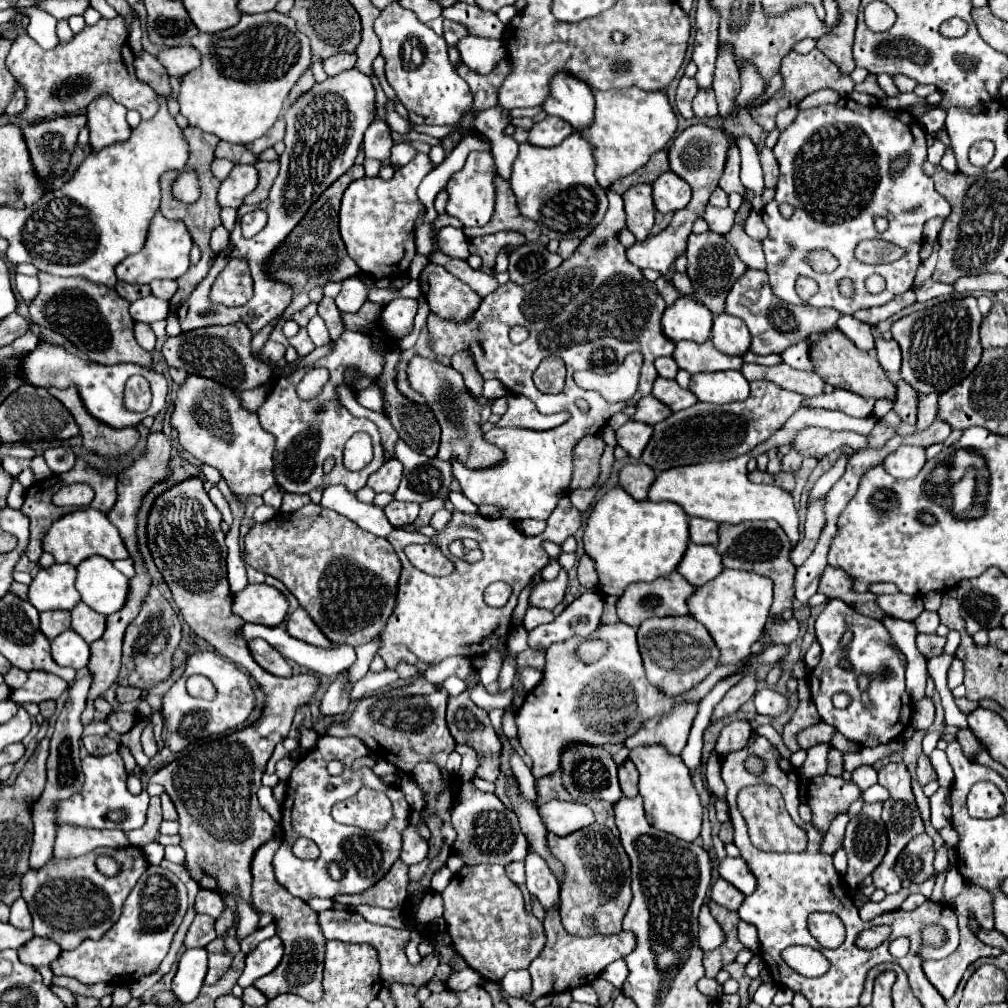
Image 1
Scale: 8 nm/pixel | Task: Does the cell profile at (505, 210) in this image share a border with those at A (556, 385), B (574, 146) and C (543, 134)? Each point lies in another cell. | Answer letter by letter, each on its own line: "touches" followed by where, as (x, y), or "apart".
A: apart
B: touches (519, 210)
C: apart

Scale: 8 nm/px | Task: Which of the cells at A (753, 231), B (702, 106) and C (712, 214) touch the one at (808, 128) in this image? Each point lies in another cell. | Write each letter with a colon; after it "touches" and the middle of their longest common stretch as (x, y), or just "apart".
A: touches (765, 225)
B: apart
C: apart

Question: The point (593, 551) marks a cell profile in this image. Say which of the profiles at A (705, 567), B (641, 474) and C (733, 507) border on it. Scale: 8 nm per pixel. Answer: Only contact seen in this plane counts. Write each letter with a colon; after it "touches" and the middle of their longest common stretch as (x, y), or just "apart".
A: touches (683, 555)
B: touches (631, 495)
C: touches (670, 501)

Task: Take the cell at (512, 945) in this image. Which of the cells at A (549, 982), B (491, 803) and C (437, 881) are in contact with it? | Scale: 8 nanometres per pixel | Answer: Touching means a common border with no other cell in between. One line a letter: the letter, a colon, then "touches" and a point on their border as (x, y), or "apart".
A: touches (543, 946)
B: touches (485, 863)
C: touches (447, 885)

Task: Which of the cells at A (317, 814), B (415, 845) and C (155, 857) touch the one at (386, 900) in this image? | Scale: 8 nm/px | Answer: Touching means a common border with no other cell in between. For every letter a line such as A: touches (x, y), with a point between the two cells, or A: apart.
A: touches (368, 887)
B: touches (403, 862)
C: apart

